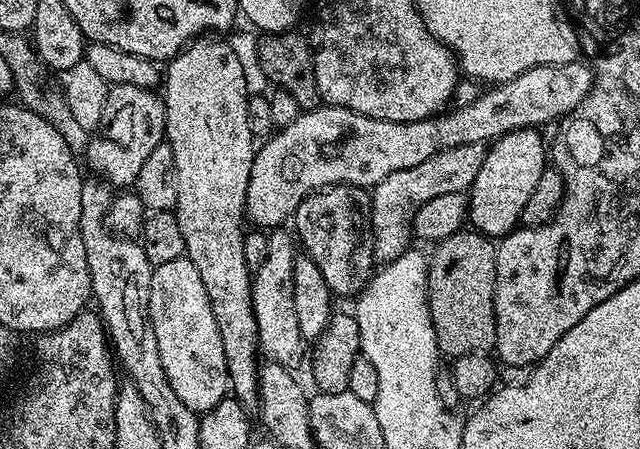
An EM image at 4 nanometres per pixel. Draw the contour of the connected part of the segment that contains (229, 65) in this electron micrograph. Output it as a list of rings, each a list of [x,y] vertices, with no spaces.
[[[201,36],[188,43],[175,58],[167,63],[162,74],[162,97],[164,99],[164,132],[166,141],[174,152],[174,164],[178,176],[178,200],[176,201],[175,216],[178,220],[178,229],[182,232],[184,252],[187,258],[198,268],[198,276],[202,276],[202,284],[206,284],[206,296],[210,296],[210,308],[214,312],[214,320],[218,324],[218,332],[222,336],[222,348],[226,352],[228,361],[228,385],[231,393],[237,400],[244,403],[245,407],[252,408],[257,405],[260,393],[260,366],[258,359],[258,324],[254,320],[254,304],[252,303],[252,274],[246,268],[246,260],[242,257],[242,244],[246,233],[246,188],[250,184],[250,168],[254,157],[254,139],[250,132],[250,120],[248,119],[249,92],[246,86],[245,73],[242,72],[241,61],[234,56],[234,51],[229,43],[220,36]]]

